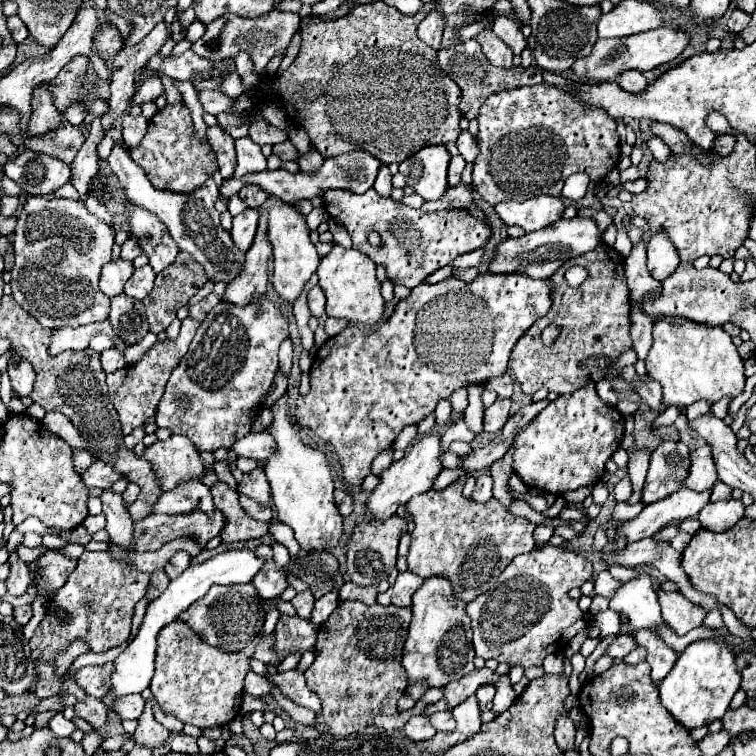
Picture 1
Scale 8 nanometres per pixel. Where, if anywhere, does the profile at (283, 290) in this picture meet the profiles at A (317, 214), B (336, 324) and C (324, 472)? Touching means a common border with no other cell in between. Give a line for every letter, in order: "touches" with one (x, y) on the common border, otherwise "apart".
A: touches (306, 224)
B: apart
C: apart

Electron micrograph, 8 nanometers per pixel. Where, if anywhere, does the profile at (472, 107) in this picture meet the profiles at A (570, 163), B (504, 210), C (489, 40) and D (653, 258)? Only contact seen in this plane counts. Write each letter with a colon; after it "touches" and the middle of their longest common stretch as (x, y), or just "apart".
A: touches (505, 89)
B: apart
C: touches (488, 58)
D: apart

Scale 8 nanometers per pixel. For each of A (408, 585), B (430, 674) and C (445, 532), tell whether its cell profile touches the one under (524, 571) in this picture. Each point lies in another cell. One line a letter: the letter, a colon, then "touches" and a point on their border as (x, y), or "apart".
A: apart
B: touches (471, 629)
C: touches (500, 574)

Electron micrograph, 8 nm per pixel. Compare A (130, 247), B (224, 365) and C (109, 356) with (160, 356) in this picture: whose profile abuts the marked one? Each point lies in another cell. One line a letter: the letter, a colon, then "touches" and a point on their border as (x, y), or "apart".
A: apart
B: touches (174, 369)
C: touches (116, 370)

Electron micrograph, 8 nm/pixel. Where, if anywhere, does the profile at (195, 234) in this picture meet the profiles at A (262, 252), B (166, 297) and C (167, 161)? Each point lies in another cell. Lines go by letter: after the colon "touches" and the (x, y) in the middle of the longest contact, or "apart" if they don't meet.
A: touches (240, 270)
B: touches (196, 261)
C: touches (150, 180)

